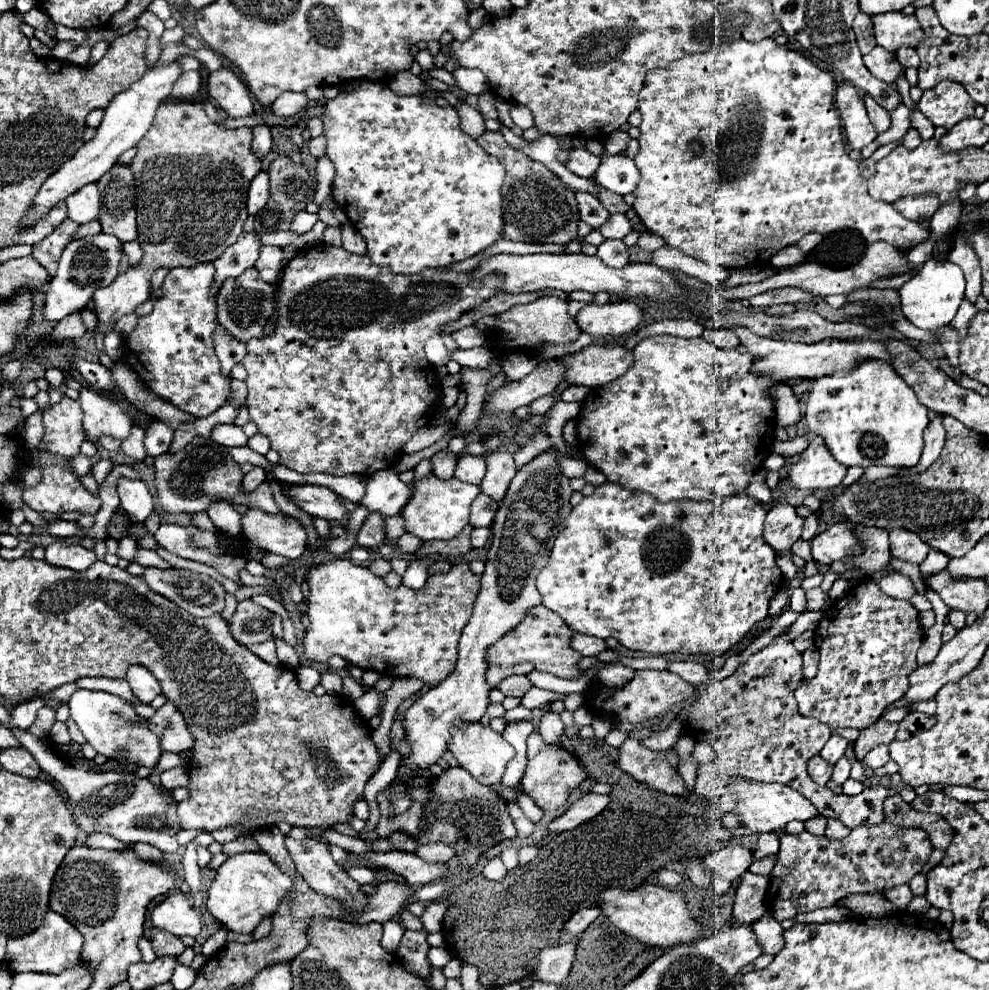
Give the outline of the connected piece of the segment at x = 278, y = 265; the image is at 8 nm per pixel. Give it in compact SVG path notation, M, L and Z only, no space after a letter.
M262 246L262 252L260 252L254 268L260 272L262 280L276 284L282 274L282 268L284 268L284 252L278 246Z

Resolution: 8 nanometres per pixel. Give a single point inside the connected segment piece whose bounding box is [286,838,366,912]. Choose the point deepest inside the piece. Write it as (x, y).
(313, 860)

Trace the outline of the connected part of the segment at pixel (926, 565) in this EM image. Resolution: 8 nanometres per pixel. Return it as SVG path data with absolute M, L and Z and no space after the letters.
M932 548L932 550L928 552L928 556L926 556L926 560L920 564L920 572L922 572L922 576L932 576L934 572L944 570L948 562L950 562L950 558L948 558L944 552Z

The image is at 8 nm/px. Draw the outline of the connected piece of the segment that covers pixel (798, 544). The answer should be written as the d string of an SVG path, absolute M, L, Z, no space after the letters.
M803 539L797 540L791 547L791 551L804 559L806 562L809 560L812 560L811 556L811 547L810 543L808 541L805 541Z

